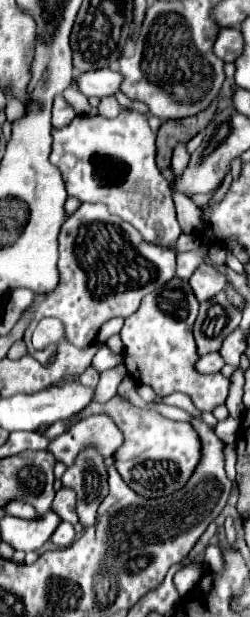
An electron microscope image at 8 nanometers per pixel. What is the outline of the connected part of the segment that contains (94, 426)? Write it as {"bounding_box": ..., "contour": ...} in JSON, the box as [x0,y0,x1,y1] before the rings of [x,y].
{"bounding_box":[47,415,121,467],"contour":[[[91,415],[79,421],[71,431],[53,439],[47,451],[53,453],[59,463],[71,467],[77,455],[87,447],[95,447],[103,457],[109,457],[121,443],[121,431],[109,415]]]}

